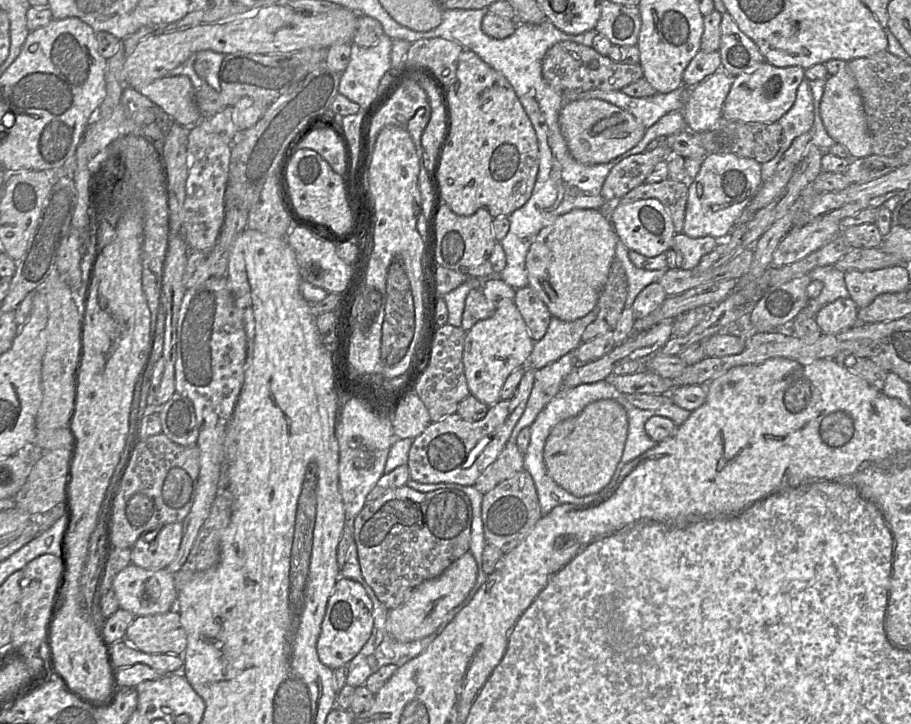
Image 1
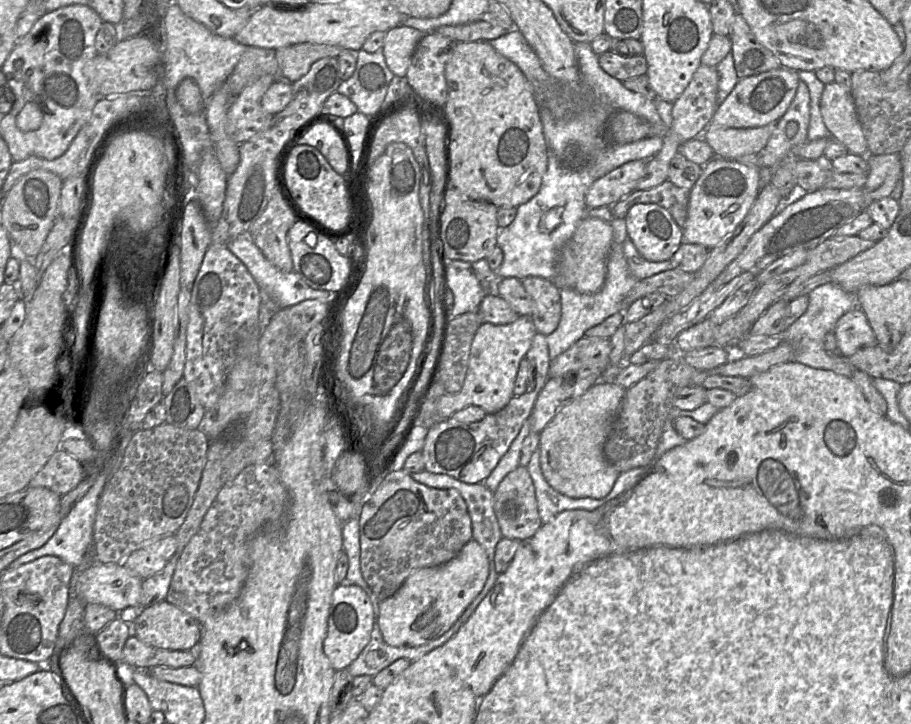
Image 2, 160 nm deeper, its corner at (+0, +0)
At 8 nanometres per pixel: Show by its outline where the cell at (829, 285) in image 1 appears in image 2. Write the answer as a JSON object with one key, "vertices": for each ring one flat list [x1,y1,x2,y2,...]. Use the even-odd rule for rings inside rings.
{"vertices":[[833,282,816,287,809,295,809,305,805,313,790,325,781,335,782,341,788,342,794,349,793,360,812,368,830,370,836,374,852,378,856,369,839,353,829,353,824,347,824,337,832,332,837,321,856,305,855,294,842,289]]}

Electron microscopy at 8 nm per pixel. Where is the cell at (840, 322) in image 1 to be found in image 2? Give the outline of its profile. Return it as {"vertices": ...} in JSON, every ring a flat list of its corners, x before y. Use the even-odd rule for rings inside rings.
{"vertices":[[858,305,837,321,833,333,839,354,844,357,852,356,863,347,877,344,867,317]]}

